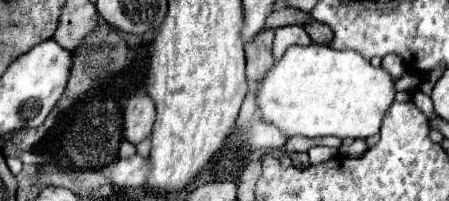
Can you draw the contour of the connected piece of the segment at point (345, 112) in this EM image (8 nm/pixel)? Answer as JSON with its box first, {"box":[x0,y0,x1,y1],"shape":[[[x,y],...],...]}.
{"box":[257,43,393,139],"shape":[[[311,43],[307,47],[293,45],[285,55],[273,65],[257,87],[257,107],[265,123],[275,125],[287,139],[291,137],[355,137],[365,139],[381,129],[381,119],[389,105],[393,103],[393,79],[381,67],[375,69],[367,59],[355,51],[335,51],[327,45]]]}

